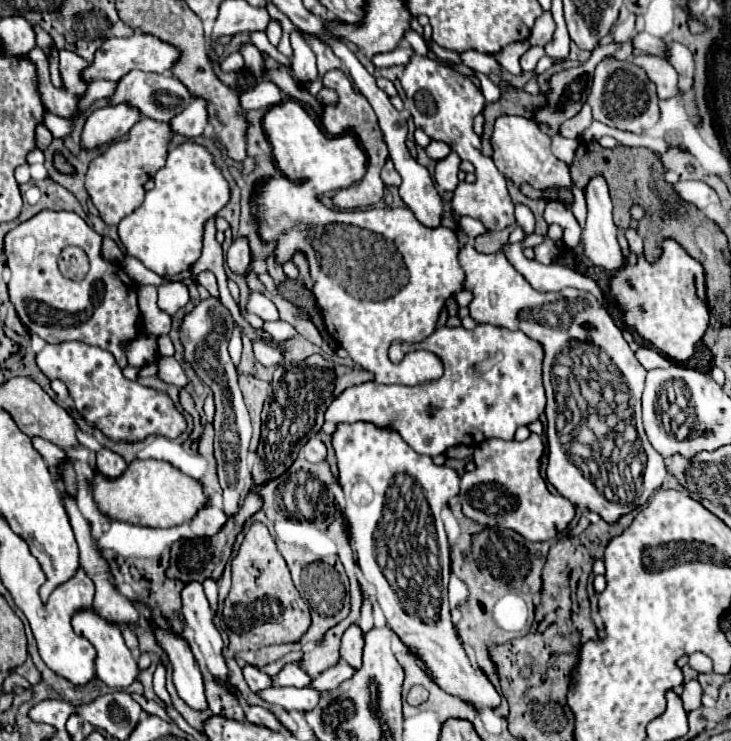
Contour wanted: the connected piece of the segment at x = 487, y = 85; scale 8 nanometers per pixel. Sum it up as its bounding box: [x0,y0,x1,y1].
[474,72,500,102]

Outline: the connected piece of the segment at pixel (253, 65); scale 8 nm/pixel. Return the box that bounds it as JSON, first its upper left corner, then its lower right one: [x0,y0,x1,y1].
[240,42,264,80]

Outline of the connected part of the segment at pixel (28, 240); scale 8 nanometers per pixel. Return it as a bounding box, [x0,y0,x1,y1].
[4,210,140,368]

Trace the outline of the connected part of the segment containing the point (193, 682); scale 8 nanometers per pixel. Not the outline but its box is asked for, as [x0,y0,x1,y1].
[156,630,206,710]

